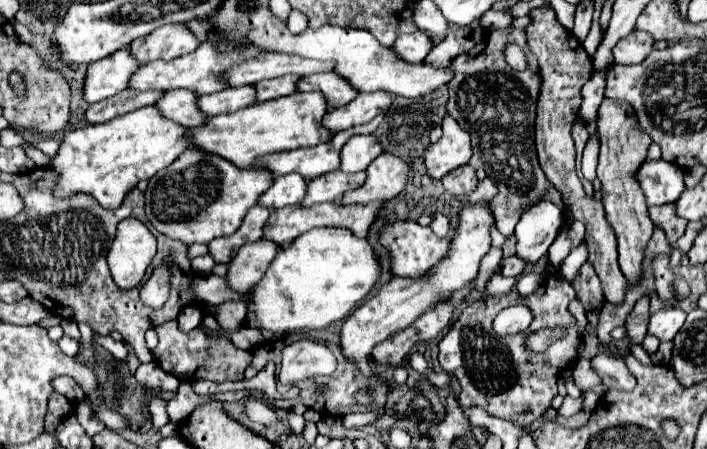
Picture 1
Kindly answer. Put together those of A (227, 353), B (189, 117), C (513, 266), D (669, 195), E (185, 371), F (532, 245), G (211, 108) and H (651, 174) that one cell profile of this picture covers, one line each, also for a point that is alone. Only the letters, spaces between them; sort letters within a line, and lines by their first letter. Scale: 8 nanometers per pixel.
A E
B
C
D H
F
G

